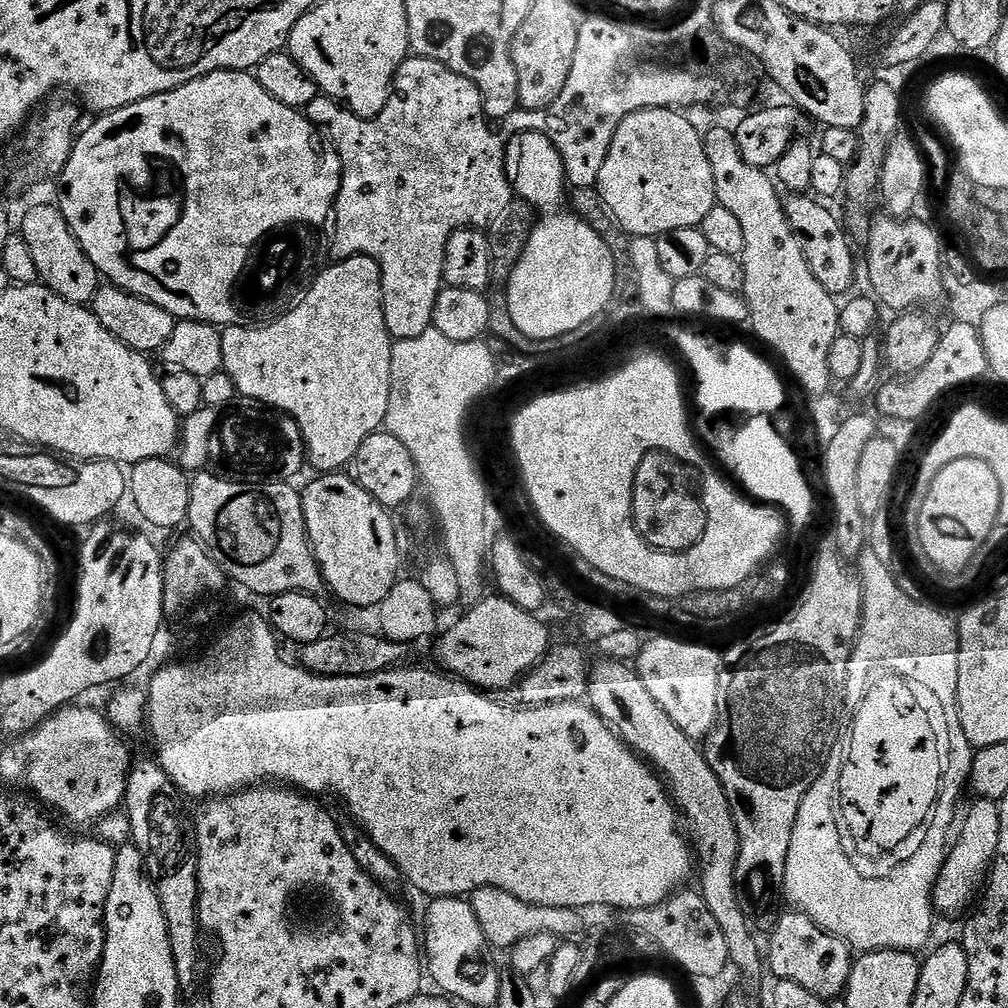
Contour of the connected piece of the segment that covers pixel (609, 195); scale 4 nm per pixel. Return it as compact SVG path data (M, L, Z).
M643 108L620 123L614 142L610 142L610 154L606 154L596 182L605 206L629 237L657 237L670 230L698 228L702 218L717 205L714 173L710 171L710 158L706 158L701 129L696 129L684 116L687 115L670 108Z

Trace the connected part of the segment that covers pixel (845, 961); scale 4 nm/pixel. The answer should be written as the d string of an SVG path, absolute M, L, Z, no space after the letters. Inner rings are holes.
M788 910L777 922L772 941L766 944L766 964L777 981L798 983L827 1002L834 1001L835 996L843 997L853 963L853 949L829 932L823 932L806 913L795 910Z

